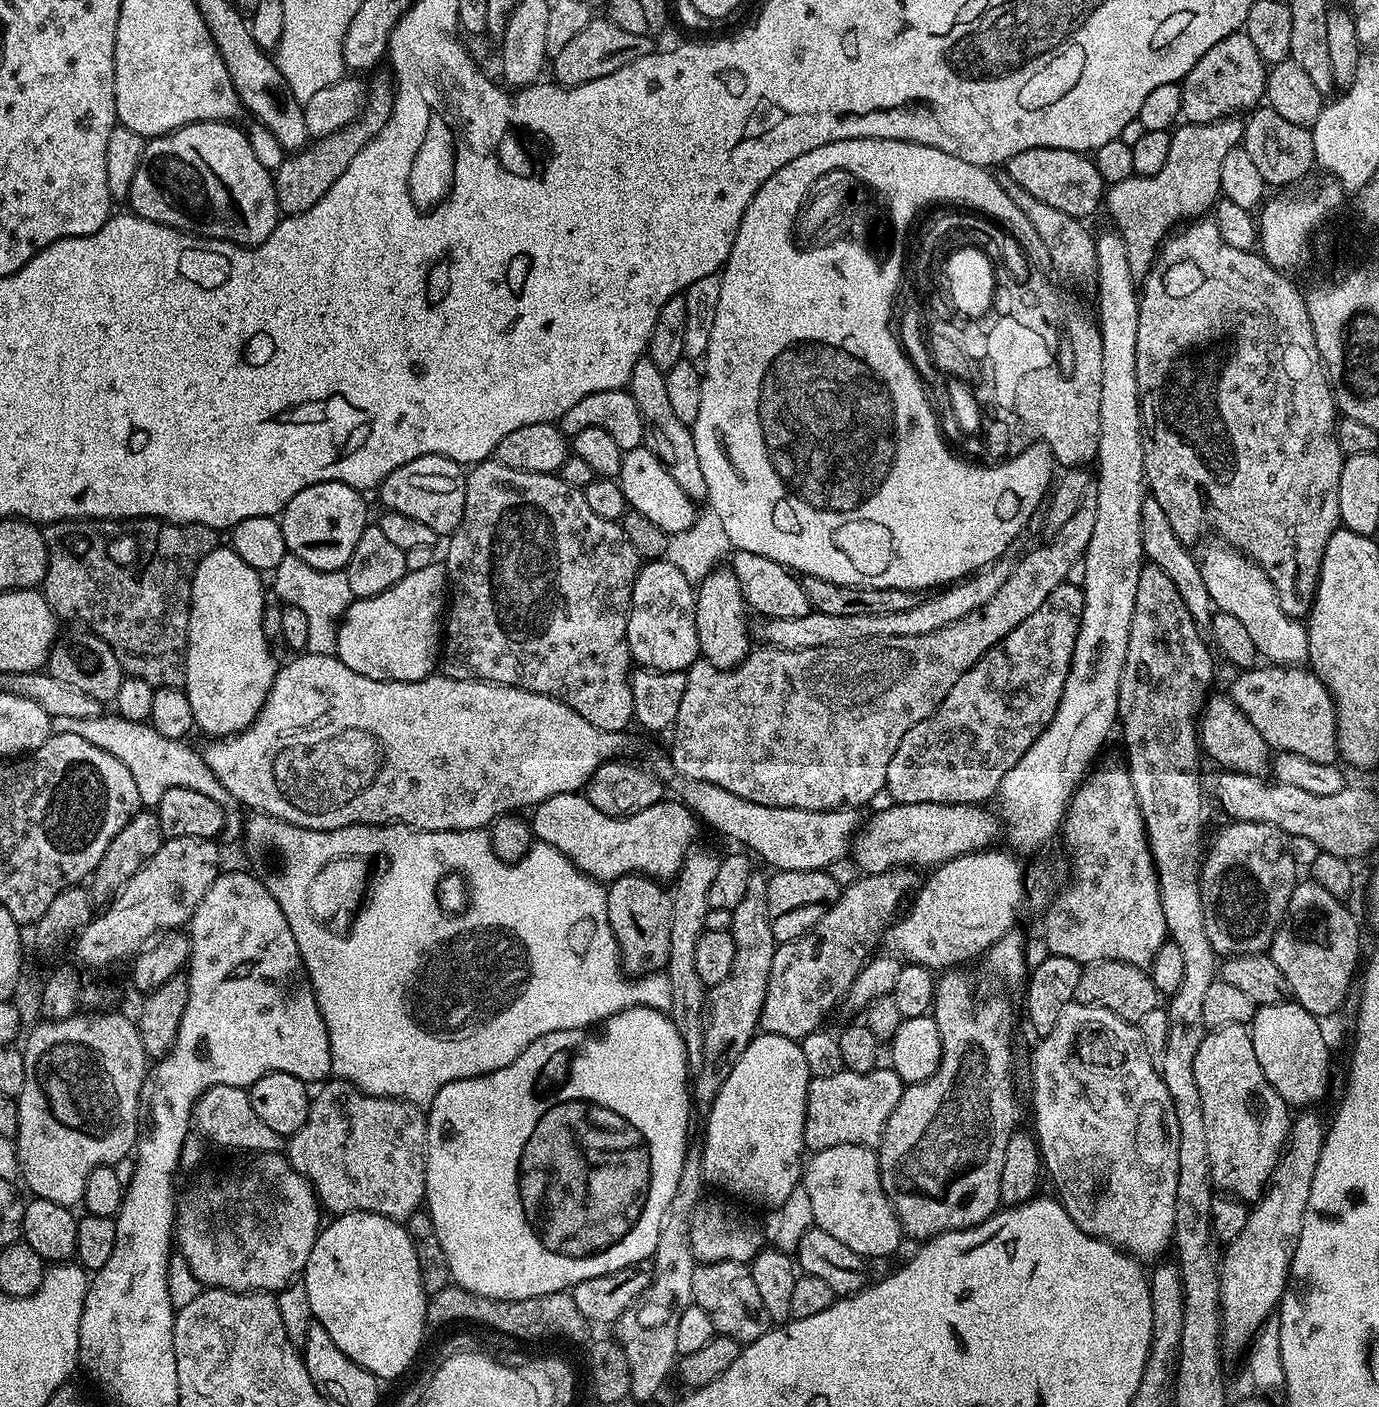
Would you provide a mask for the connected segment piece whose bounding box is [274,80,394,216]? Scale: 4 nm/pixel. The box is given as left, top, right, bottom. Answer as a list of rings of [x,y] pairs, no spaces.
[[[376,80],[366,92],[364,106],[361,108],[356,118],[350,121],[342,130],[334,134],[313,139],[303,150],[297,150],[285,155],[282,166],[274,169],[274,179],[276,181],[276,201],[284,216],[296,216],[300,212],[310,210],[342,174],[346,174],[346,166],[354,162],[358,155],[358,150],[362,150],[369,144],[386,126],[386,122],[392,113],[392,98],[394,88],[391,83],[384,80]]]

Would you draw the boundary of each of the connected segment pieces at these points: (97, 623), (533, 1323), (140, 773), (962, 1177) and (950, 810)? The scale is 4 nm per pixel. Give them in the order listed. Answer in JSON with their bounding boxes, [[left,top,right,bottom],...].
[[42,518,218,689],[425,1284,592,1342],[51,714,233,809],[878,970,1018,1242],[850,803,1002,875]]

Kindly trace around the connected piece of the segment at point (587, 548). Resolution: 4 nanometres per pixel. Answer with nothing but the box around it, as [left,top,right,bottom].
[378,456,641,732]

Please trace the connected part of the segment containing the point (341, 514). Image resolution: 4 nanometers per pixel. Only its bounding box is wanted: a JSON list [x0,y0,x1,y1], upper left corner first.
[278,480,370,572]

